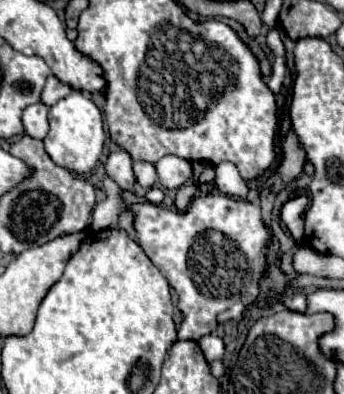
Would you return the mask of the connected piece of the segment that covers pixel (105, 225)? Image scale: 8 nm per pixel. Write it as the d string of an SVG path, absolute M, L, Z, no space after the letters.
M103 177L103 187L107 191L107 199L99 205L95 205L93 211L93 223L91 229L93 231L101 231L101 229L113 229L117 227L119 221L119 211L125 209L123 199L119 197L119 185L111 179L111 177Z

